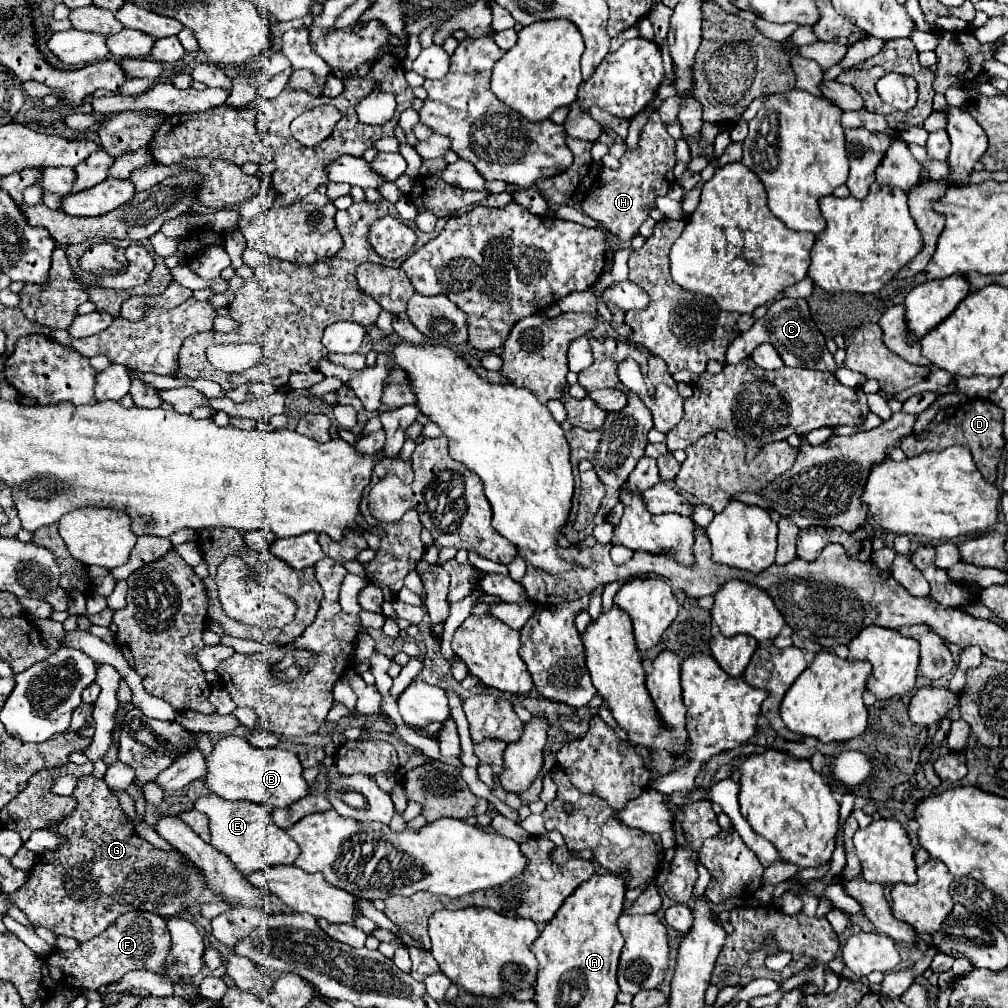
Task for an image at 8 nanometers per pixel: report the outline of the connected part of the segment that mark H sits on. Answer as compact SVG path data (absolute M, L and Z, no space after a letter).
M654 111L640 131L638 147L634 151L626 151L620 157L618 169L604 167L600 171L598 181L594 181L594 187L580 201L580 209L588 217L602 223L608 233L618 237L618 241L628 241L638 235L638 227L650 217L648 211L656 207L656 197L666 195L668 189L672 187L674 165L676 165L674 139L668 135L660 115Z

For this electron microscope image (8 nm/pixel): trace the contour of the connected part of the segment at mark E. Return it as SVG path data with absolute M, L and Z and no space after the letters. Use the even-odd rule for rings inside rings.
M204 795L194 805L198 811L206 813L210 819L210 831L212 831L212 845L228 855L228 859L234 863L234 867L242 875L250 875L256 871L264 871L276 865L294 865L296 857L300 855L300 847L296 841L292 841L286 831L278 829L272 819L272 807L250 803L250 801L226 801L216 795Z

